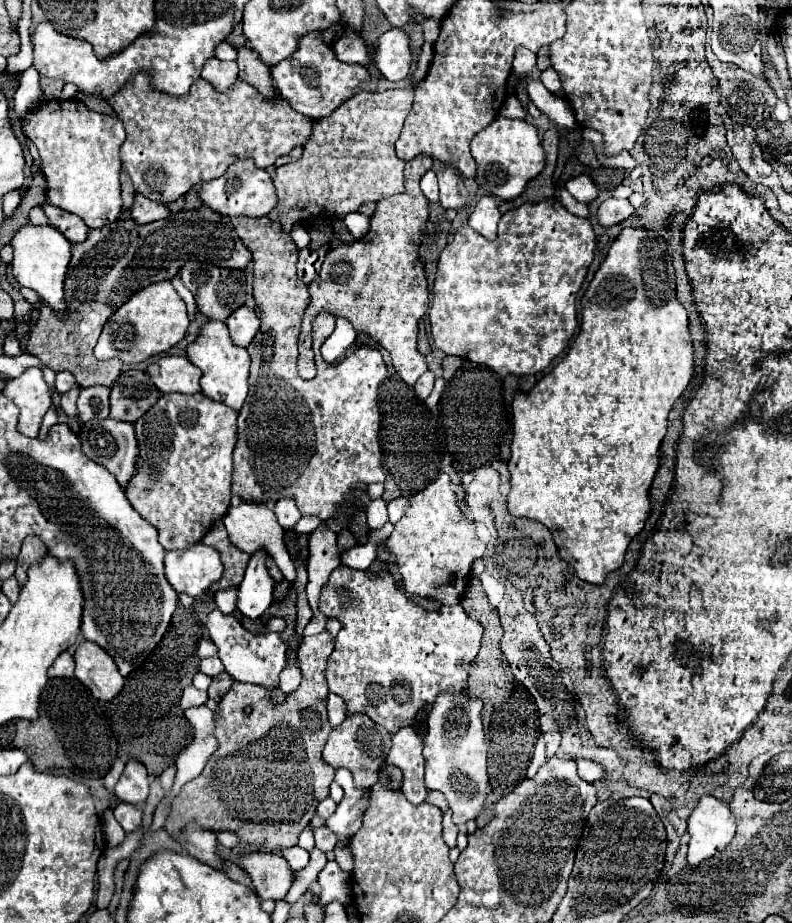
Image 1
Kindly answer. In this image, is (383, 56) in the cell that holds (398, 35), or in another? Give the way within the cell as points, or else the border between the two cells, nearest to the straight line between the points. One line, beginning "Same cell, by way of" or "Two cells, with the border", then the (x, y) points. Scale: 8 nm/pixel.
Same cell, by way of (388, 39)

